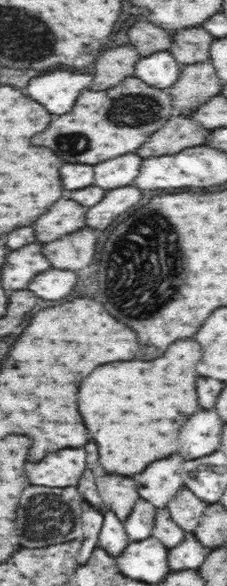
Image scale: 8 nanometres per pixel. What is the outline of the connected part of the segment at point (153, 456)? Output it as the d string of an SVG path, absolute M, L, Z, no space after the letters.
M182 339L172 343L166 353L154 361L116 361L102 367L96 367L80 385L78 407L84 417L84 423L98 443L100 463L108 473L114 475L136 475L142 473L152 461L172 455L178 447L178 429L186 419L200 409L196 395L196 365L202 359L200 343L194 339Z

